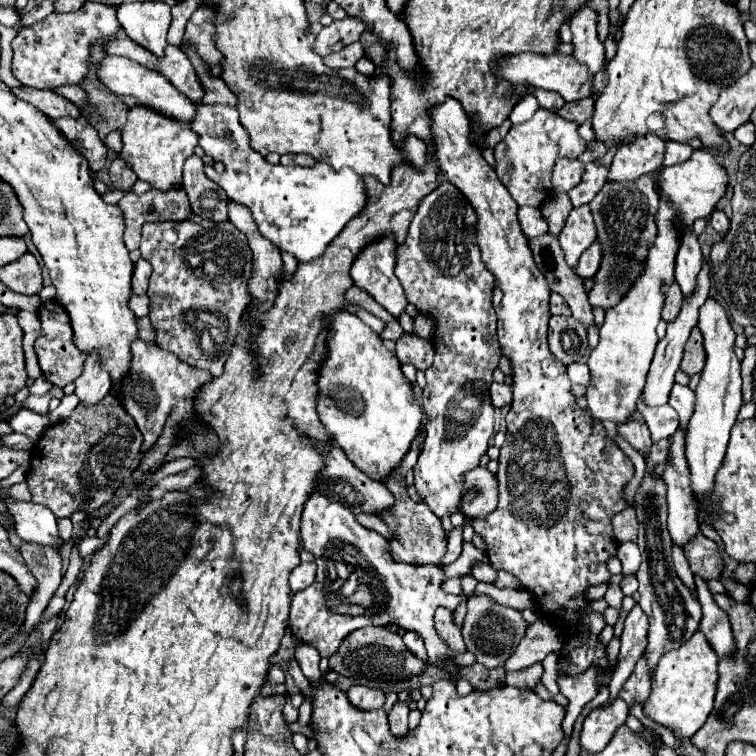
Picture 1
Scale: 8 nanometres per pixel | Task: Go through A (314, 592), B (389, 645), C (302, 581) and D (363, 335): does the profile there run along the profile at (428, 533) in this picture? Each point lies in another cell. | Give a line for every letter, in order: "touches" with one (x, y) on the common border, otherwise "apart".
A: touches (405, 562)
B: apart
C: apart
D: touches (387, 475)

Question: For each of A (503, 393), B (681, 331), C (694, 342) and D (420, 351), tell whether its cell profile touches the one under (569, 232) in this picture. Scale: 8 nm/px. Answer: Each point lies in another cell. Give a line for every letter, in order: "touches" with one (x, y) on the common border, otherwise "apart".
A: apart
B: apart
C: apart
D: apart

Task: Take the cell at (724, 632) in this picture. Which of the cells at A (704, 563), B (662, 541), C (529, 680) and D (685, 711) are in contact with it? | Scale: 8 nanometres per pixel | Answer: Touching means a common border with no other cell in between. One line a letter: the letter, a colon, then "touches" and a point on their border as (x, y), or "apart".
A: touches (701, 576)
B: touches (701, 613)
C: apart
D: touches (709, 644)

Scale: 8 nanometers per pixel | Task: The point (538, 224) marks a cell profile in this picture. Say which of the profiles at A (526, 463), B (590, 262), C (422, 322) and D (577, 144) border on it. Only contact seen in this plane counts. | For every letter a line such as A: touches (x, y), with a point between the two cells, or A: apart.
A: touches (520, 225)
B: apart
C: apart
D: touches (530, 206)

